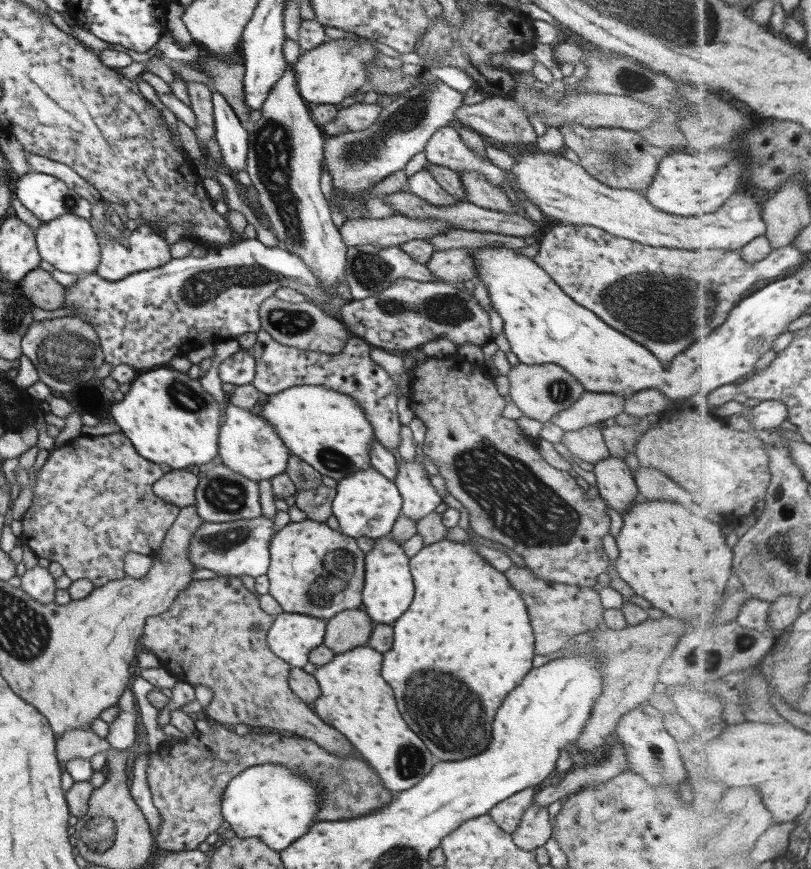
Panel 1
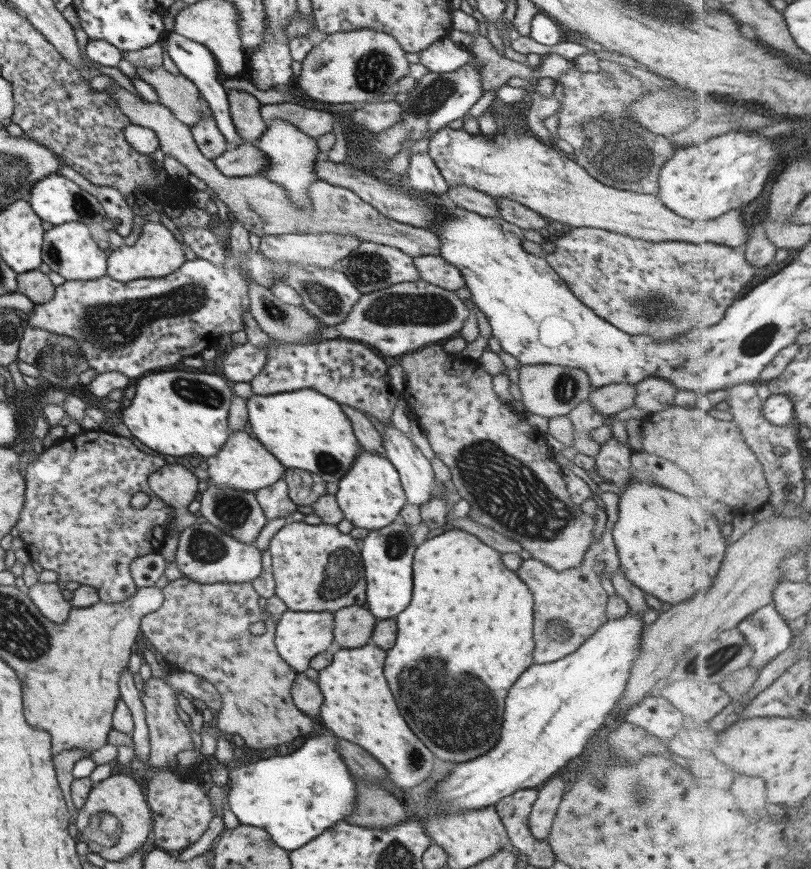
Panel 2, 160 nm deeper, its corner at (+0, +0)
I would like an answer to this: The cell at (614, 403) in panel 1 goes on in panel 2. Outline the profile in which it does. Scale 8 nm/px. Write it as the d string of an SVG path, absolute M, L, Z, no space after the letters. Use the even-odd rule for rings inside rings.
M611 384L597 389L592 389L587 400L593 408L603 416L617 414L634 404L635 385L633 384Z

